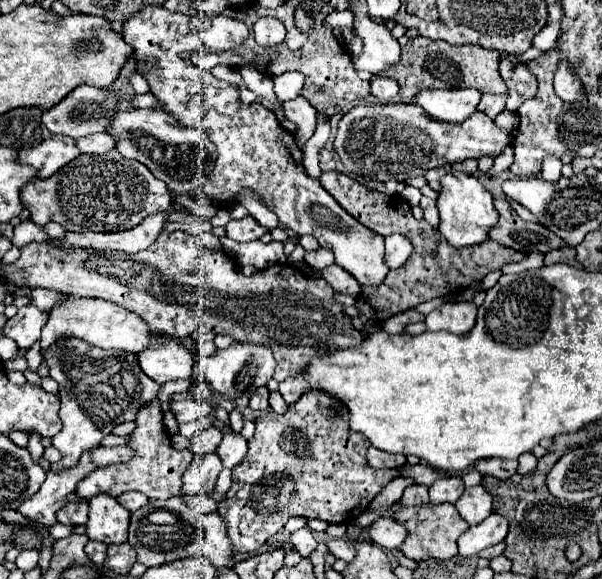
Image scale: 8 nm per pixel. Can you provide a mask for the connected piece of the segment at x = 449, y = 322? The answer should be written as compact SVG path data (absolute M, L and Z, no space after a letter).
M447 302L425 316L427 330L445 330L451 334L467 334L475 326L477 306L473 302Z

